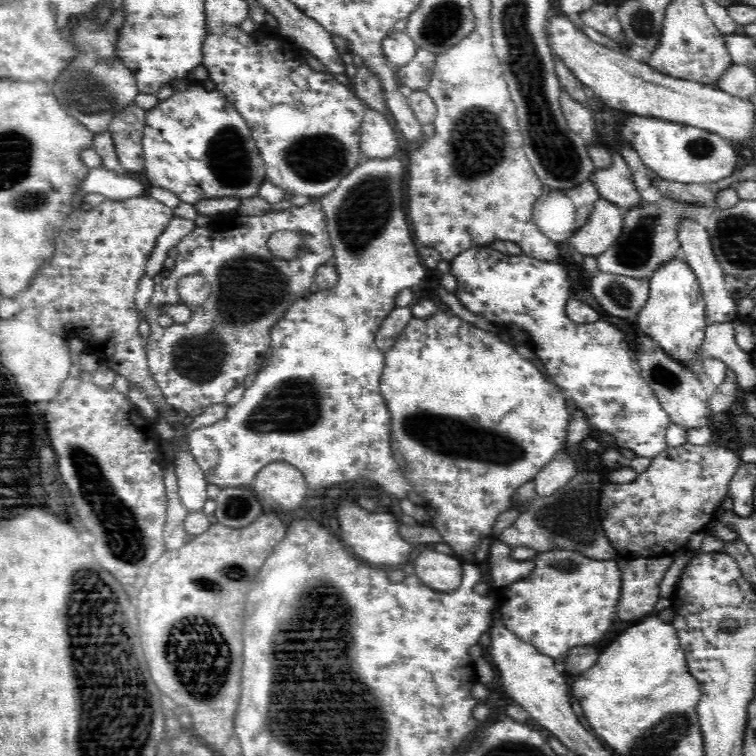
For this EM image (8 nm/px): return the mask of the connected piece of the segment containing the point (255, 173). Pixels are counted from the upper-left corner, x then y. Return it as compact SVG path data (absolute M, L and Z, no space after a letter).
M192 83L183 91L176 91L168 99L147 111L143 136L146 180L149 186L166 188L181 202L194 204L204 198L252 198L258 196L262 182L267 180L267 170L262 155L251 138L250 129L242 115L229 103L229 96L219 90L207 90Z

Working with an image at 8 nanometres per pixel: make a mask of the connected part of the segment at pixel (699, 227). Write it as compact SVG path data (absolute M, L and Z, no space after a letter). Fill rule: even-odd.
M688 217L680 218L678 240L684 260L697 276L703 299L706 301L706 316L708 316L709 323L734 321L739 317L737 313L738 303L726 288L723 268L714 254L711 240L703 221L695 221L693 218Z

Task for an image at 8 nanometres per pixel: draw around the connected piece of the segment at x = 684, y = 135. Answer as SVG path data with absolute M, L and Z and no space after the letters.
M628 113L618 130L623 142L631 144L642 162L662 179L684 184L713 183L730 176L740 160L729 139L686 123Z

